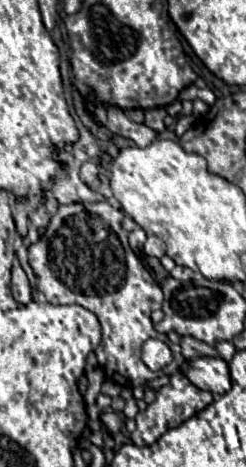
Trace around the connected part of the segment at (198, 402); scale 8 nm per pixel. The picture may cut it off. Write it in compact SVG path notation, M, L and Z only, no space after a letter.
M176 371L174 375L170 375L170 383L172 385L166 385L156 393L156 399L146 407L146 411L136 415L136 431L132 433L134 445L148 447L148 445L156 443L166 433L166 429L174 429L174 427L182 425L184 421L188 421L192 415L196 415L198 411L202 411L206 405L210 405L214 401L211 393L198 391L198 387L194 387L182 371Z

